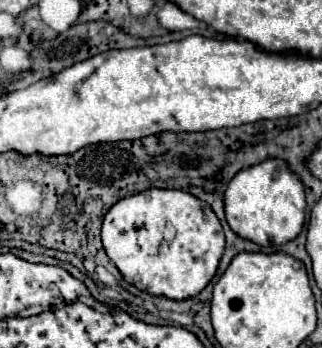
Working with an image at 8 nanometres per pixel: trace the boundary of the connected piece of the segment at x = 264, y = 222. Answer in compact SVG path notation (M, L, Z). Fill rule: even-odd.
M264 159L258 165L240 169L226 189L226 219L232 231L258 245L282 245L300 235L306 217L304 185L282 159Z

